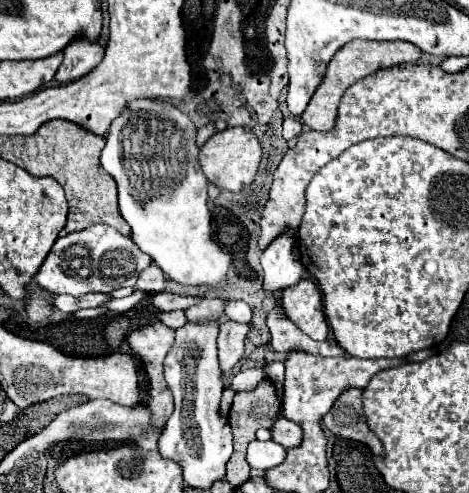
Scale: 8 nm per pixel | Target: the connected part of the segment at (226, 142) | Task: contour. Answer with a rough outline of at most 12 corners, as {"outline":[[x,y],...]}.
{"outline":[[225,128],[199,148],[203,174],[239,192],[261,160],[259,140]]}

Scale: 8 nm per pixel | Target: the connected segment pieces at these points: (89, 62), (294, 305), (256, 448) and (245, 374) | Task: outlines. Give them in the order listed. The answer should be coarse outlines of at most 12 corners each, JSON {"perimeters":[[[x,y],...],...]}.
{"perimeters":[[[71,42],[55,80],[73,82],[103,58],[101,44]],[[315,282],[283,290],[281,306],[309,338],[323,342],[327,322]],[[253,440],[247,462],[253,470],[269,470],[285,460],[277,442]],[[263,366],[247,368],[235,374],[231,388],[253,390],[267,378]]]}

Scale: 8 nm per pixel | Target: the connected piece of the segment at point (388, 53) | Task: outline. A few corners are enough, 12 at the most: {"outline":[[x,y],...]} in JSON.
{"outline":[[351,40],[327,64],[301,122],[331,130],[341,96],[379,68],[417,62],[407,42]]}

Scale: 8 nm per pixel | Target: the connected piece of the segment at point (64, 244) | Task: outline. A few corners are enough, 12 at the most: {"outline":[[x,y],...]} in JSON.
{"outline":[[95,224],[59,238],[33,282],[81,298],[135,286],[151,264]]}

